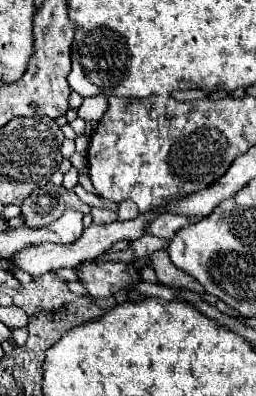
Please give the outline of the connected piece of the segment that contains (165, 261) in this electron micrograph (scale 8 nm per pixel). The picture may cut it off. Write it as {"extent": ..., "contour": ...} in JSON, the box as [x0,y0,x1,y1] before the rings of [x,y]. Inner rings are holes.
{"extent":[149,249,205,295],"contour":[[[165,249],[153,253],[153,255],[149,257],[149,261],[151,261],[151,267],[155,269],[161,285],[177,287],[177,289],[189,289],[189,291],[195,291],[195,293],[199,293],[199,295],[205,295],[205,291],[201,289],[201,285],[199,285],[193,277],[185,275],[183,271],[179,271],[179,269],[171,263],[171,259],[169,259],[169,255],[167,255]]]}

